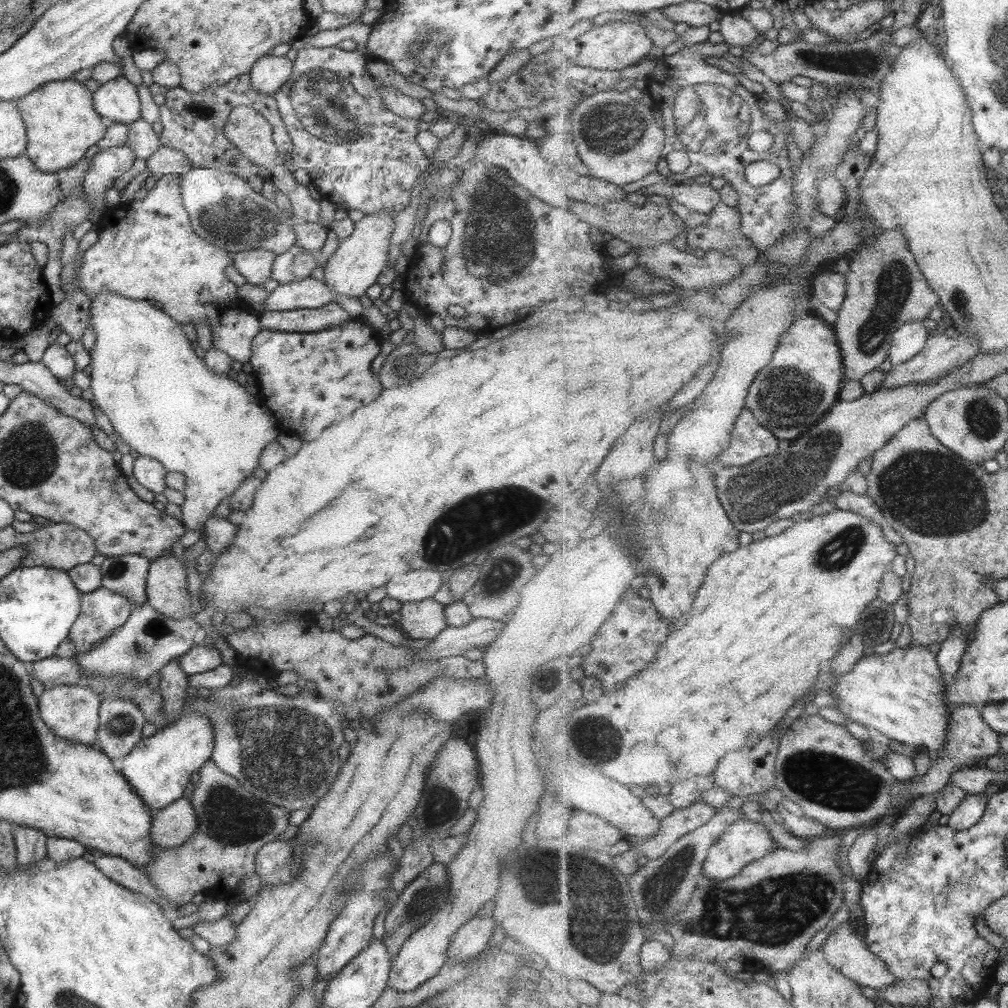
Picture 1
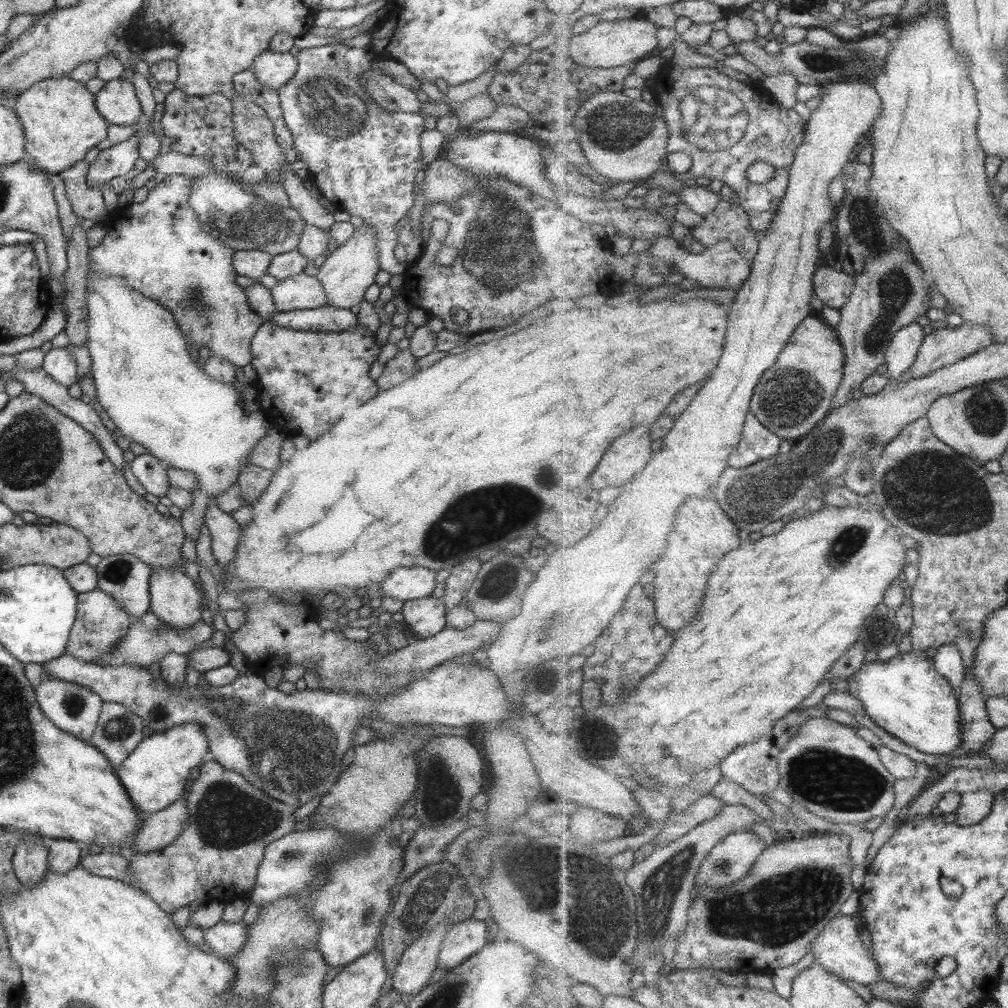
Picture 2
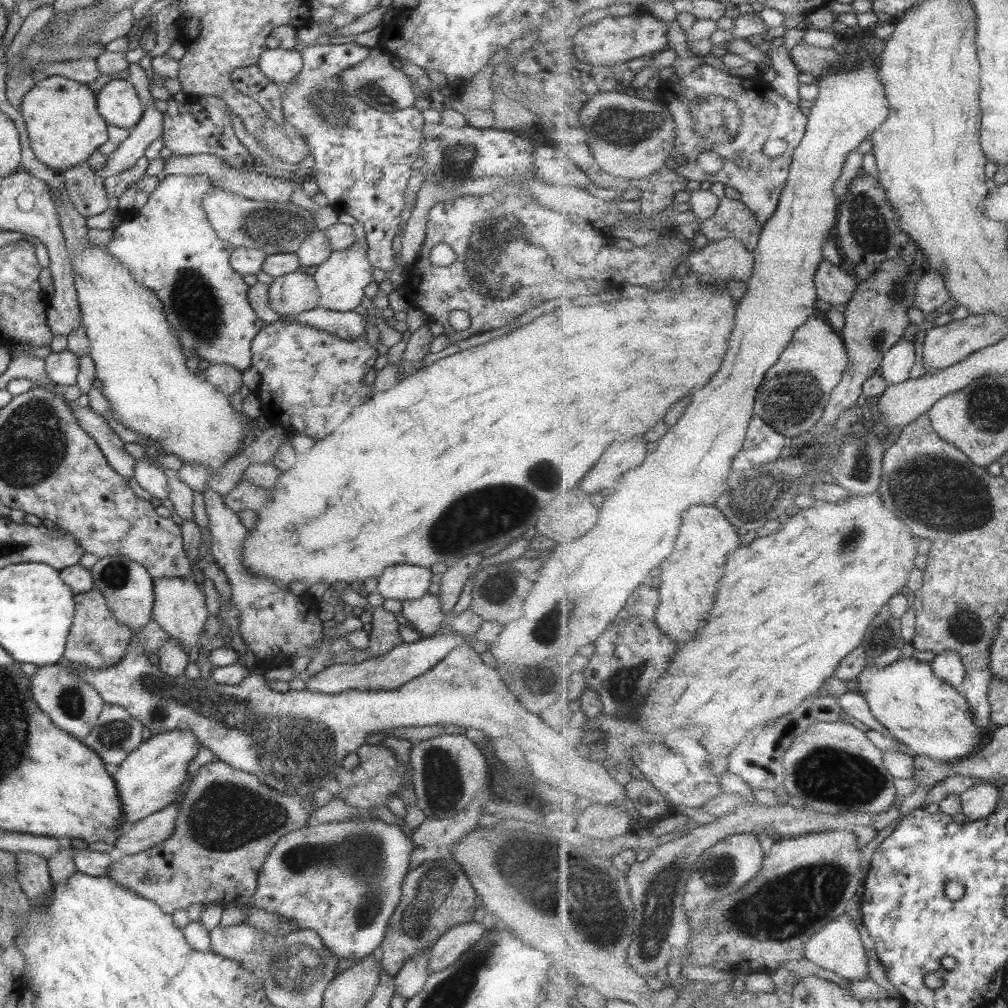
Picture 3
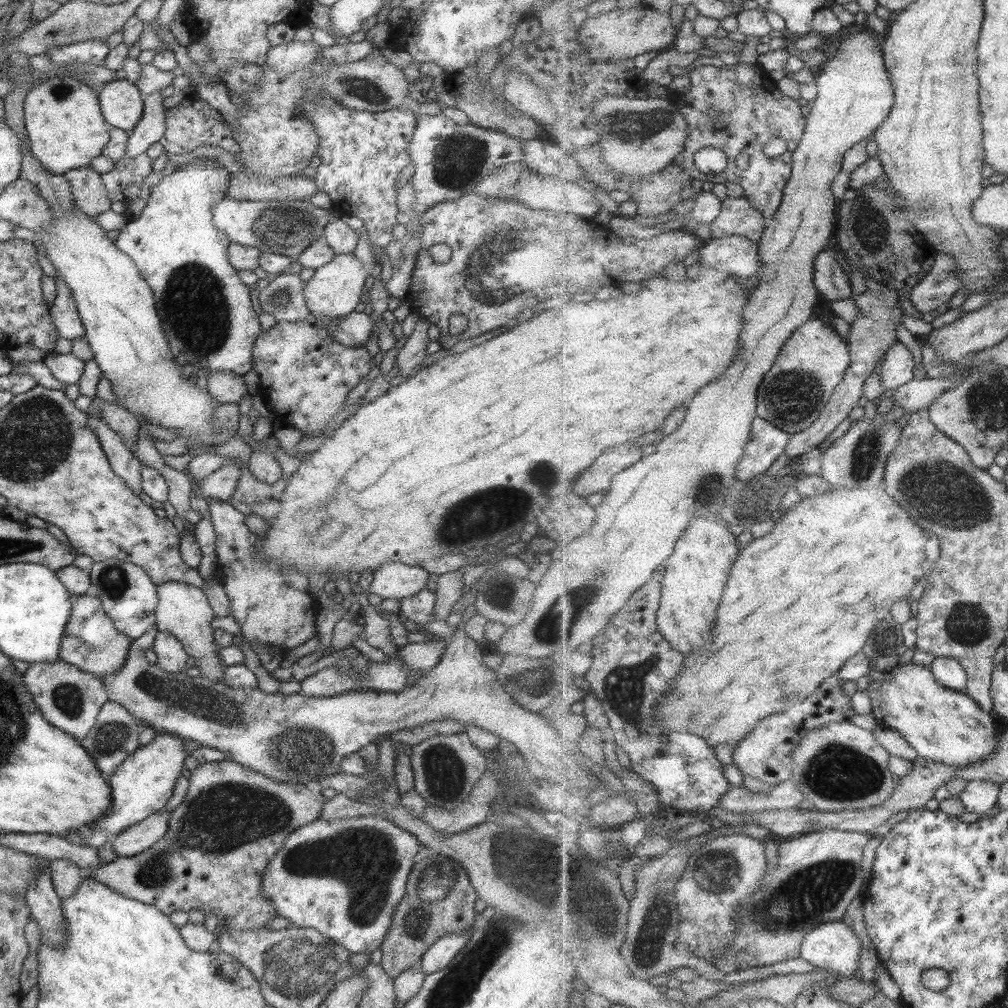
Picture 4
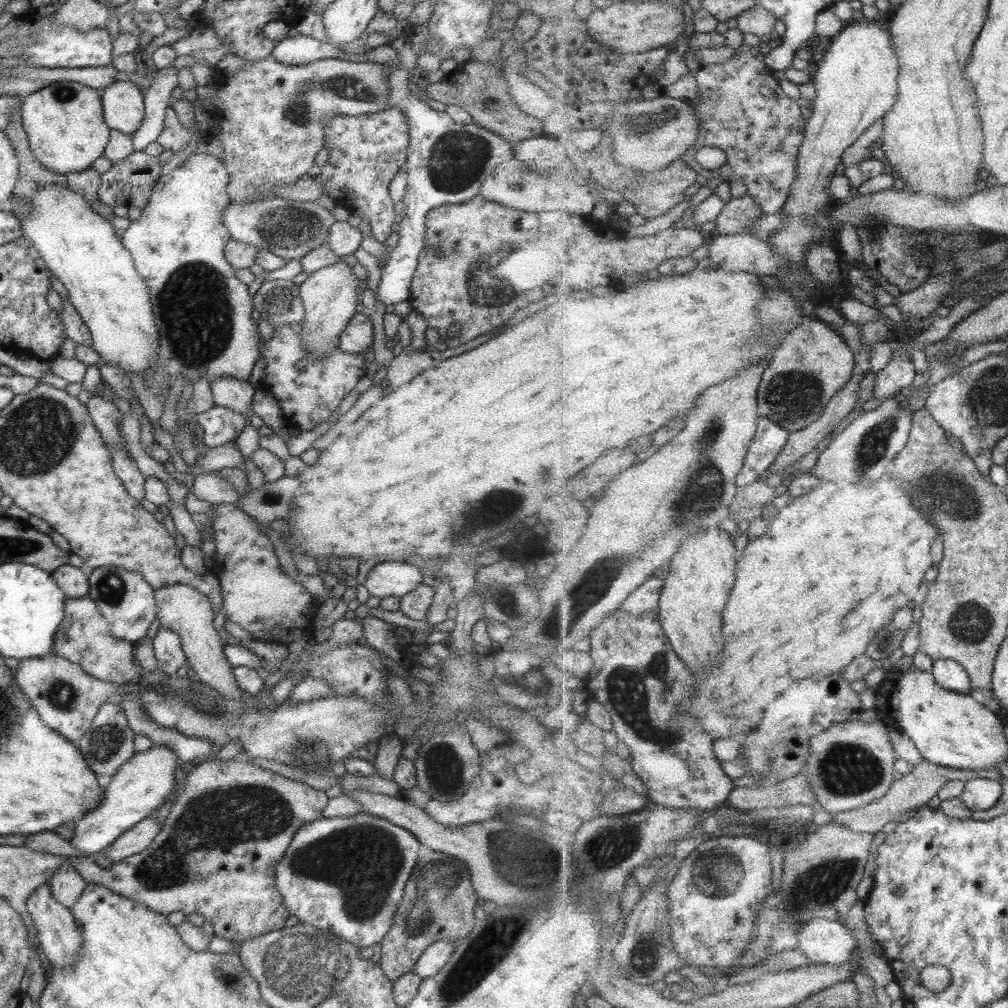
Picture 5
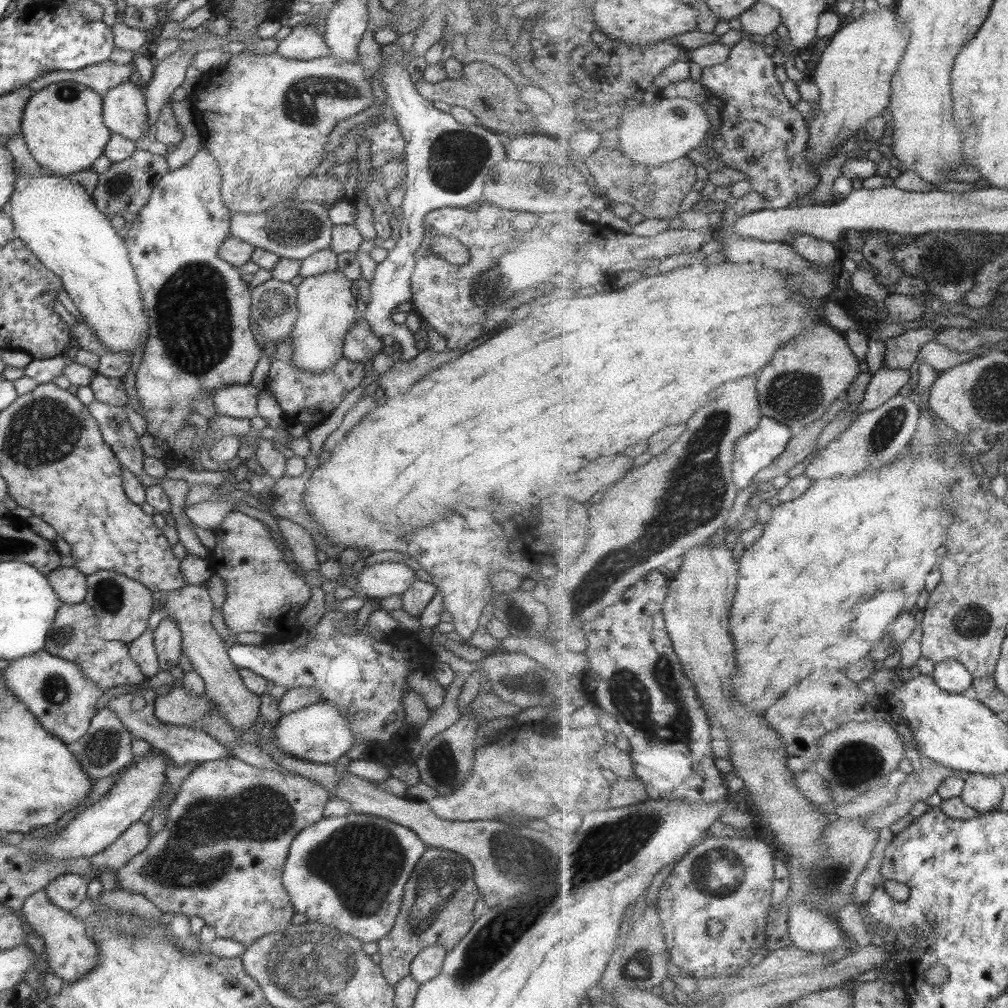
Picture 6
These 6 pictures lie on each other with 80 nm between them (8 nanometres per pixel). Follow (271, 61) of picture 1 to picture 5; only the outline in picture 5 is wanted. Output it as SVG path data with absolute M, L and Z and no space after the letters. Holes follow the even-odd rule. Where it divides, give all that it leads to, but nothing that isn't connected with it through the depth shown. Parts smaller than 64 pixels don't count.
M302 34L274 43L273 50L270 52L270 56L277 62L287 65L309 64L323 59L339 59L342 54L337 46Z

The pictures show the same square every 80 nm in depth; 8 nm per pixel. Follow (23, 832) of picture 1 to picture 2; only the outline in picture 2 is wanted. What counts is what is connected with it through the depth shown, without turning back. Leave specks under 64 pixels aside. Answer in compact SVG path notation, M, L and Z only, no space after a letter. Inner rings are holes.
M23 833L21 844L14 847L12 867L19 883L30 887L47 871L47 849L41 844L43 838Z

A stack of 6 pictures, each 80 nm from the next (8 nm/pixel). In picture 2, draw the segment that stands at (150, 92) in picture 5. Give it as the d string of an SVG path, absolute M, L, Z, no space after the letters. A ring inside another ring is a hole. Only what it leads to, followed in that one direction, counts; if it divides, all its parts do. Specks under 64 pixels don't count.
M135 132L131 138L100 150L95 159L88 164L87 186L98 189L115 177L129 172L138 159L137 139L138 134Z

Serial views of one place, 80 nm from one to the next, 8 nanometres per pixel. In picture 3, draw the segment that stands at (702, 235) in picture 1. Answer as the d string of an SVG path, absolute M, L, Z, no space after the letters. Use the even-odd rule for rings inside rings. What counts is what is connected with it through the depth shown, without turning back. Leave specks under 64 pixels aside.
M726 197L717 212L705 222L705 228L701 225L701 232L705 232L711 242L737 238L751 251L757 248L763 230L764 225L743 200Z

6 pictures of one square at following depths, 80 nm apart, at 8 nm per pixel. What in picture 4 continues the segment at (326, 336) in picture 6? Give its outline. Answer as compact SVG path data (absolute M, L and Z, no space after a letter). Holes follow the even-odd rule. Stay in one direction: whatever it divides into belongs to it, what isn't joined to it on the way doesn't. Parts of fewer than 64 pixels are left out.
M353 253L334 254L327 264L314 270L310 280L305 282L303 296L315 330L323 330L325 334L331 335L329 322L335 322L337 318L345 318L347 314L354 312L355 306L365 297L364 282L368 274L368 266L359 261Z

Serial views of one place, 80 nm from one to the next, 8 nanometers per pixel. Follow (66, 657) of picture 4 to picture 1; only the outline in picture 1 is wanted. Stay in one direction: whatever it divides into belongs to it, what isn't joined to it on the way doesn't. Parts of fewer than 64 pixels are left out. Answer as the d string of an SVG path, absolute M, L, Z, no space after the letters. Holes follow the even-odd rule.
M103 587L81 593L80 613L68 630L68 638L74 644L75 654L89 650L95 643L100 643L104 636L110 635L112 630L119 628L131 614L132 607L129 599Z

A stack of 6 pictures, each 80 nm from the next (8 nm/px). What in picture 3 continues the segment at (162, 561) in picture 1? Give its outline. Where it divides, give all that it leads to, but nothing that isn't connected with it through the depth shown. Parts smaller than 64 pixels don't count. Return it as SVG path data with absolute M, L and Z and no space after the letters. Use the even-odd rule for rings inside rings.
M161 577L152 578L152 619L173 639L179 640L183 648L190 649L197 642L203 644L202 630L205 619L209 616L209 612L205 609L205 599L199 582L179 577Z

